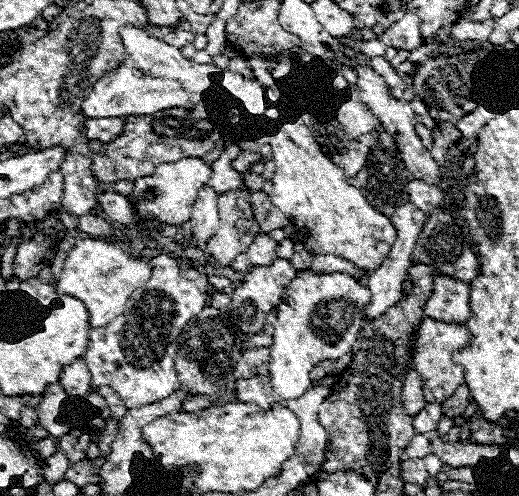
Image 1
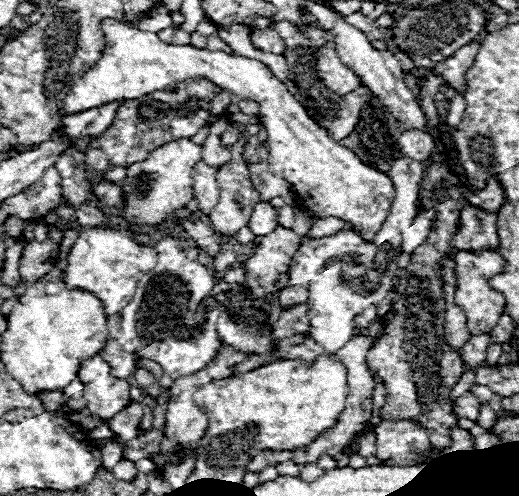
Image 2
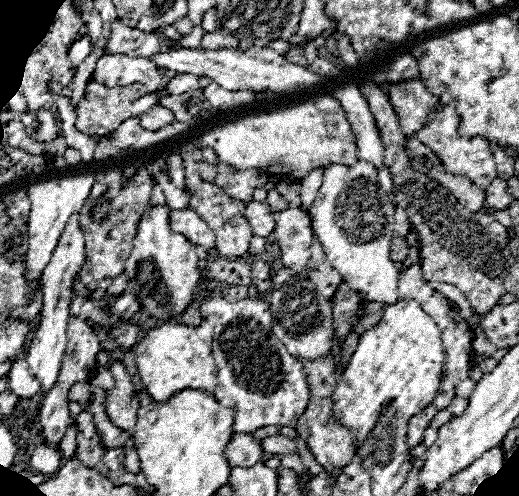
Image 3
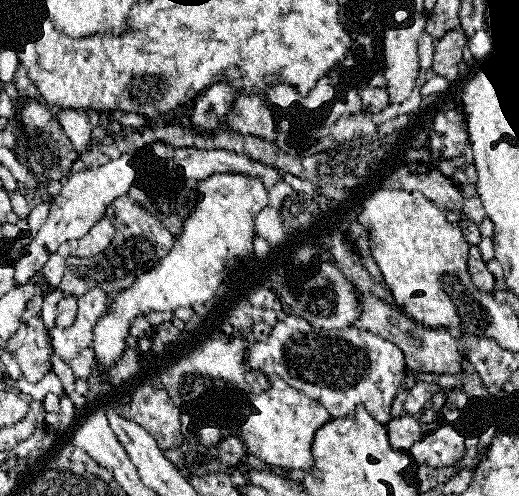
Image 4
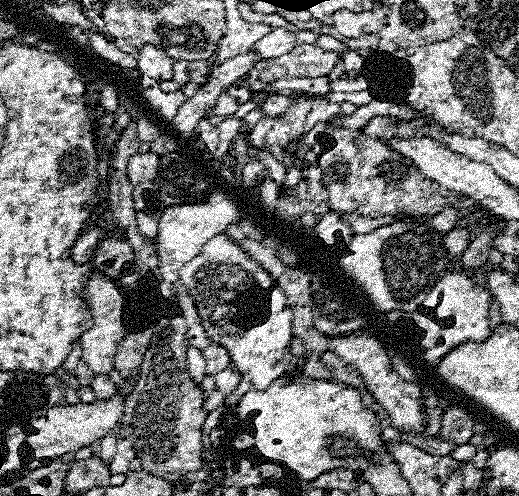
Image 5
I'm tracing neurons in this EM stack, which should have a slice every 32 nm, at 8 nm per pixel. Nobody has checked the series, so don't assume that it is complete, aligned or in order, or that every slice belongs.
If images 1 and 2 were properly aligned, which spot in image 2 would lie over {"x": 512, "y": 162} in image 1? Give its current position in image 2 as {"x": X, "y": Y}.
{"x": 501, "y": 101}

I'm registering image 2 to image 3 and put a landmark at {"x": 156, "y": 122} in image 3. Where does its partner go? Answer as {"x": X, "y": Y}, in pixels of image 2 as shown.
{"x": 264, "y": 42}

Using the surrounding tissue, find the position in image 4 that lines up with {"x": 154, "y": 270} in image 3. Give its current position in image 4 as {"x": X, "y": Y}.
{"x": 194, "y": 380}

